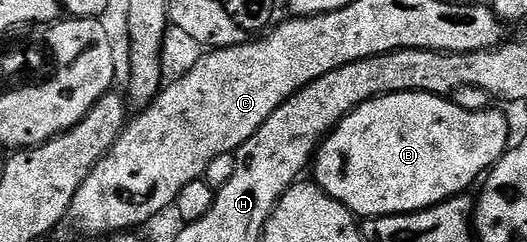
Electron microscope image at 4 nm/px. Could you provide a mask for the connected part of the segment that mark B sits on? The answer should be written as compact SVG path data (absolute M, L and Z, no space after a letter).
M388 94L372 98L341 120L322 141L311 174L321 189L339 200L339 204L347 207L358 219L386 218L392 214L426 210L466 193L477 177L480 179L492 170L510 145L509 122L496 108L467 112L440 94Z

